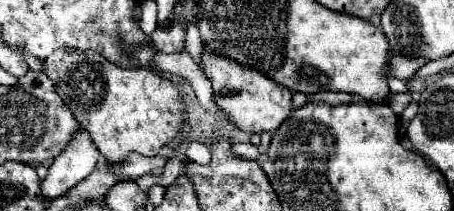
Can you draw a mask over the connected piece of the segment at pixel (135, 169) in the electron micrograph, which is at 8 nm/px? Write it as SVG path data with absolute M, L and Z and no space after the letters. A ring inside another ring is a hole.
M133 153L133 155L129 155L129 161L119 163L119 165L107 165L107 169L115 171L115 173L129 175L129 177L137 177L137 175L149 173L155 167L165 167L165 163L167 163L167 159L161 157L161 155L157 155L157 157L141 157L141 155Z

